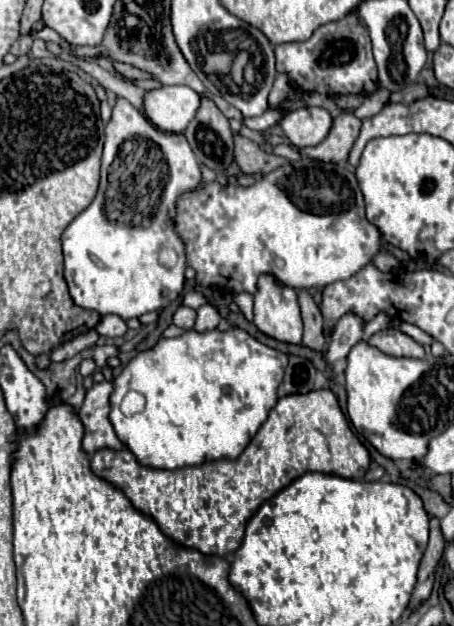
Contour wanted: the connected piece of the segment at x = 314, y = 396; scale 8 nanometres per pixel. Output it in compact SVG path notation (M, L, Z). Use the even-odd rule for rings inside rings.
M112 380L94 384L78 410L86 428L82 440L84 452L92 456L98 450L92 458L92 472L116 488L122 488L130 502L140 512L150 514L168 538L204 554L228 556L234 552L242 544L244 528L252 514L298 476L306 472L326 472L362 480L372 462L368 448L350 430L334 392L322 388L280 398L268 414L268 420L236 460L222 458L176 470L148 468L138 464L130 450L122 450L124 444L108 420L112 390Z

